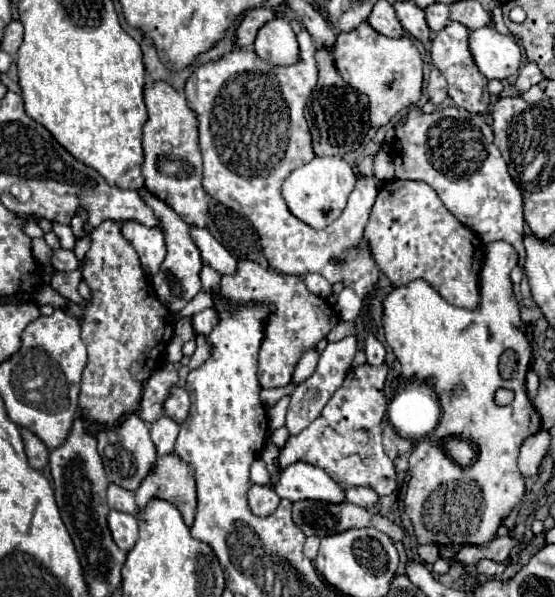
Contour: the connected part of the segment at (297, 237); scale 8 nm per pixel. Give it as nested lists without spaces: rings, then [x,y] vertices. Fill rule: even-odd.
[[[305,28],[299,32],[299,48],[301,48],[301,62],[293,66],[271,66],[269,62],[261,60],[255,52],[235,50],[217,62],[209,62],[193,70],[193,74],[189,76],[185,84],[185,98],[199,122],[199,148],[201,148],[203,166],[205,166],[203,186],[223,206],[243,216],[249,216],[249,222],[259,232],[263,254],[267,256],[269,266],[273,270],[281,274],[293,274],[293,276],[305,276],[305,274],[317,272],[325,276],[331,284],[343,282],[359,298],[365,298],[379,280],[379,268],[375,266],[371,252],[367,250],[367,244],[361,240],[367,218],[371,214],[371,206],[379,192],[379,180],[359,174],[357,186],[349,196],[345,212],[323,230],[315,230],[309,224],[297,220],[289,212],[281,196],[283,180],[295,168],[315,158],[313,146],[311,146],[311,132],[305,120],[305,104],[317,84],[317,64],[315,64],[317,46]],[[333,258],[341,258],[343,264],[333,264],[331,262]]]

